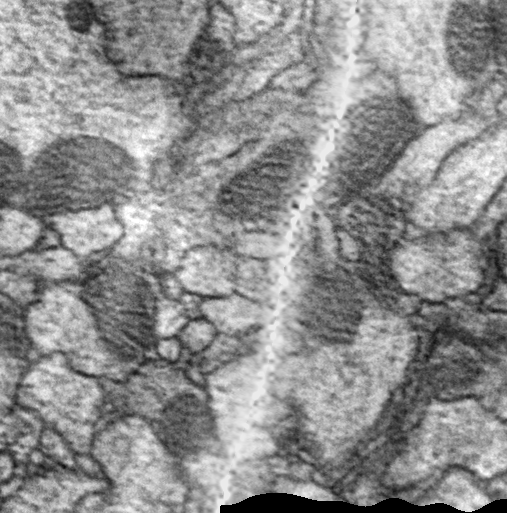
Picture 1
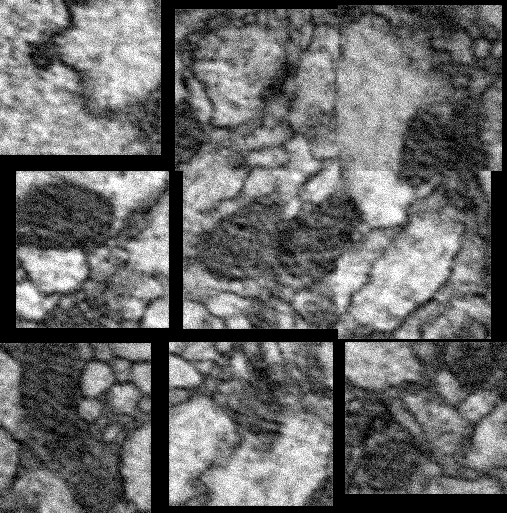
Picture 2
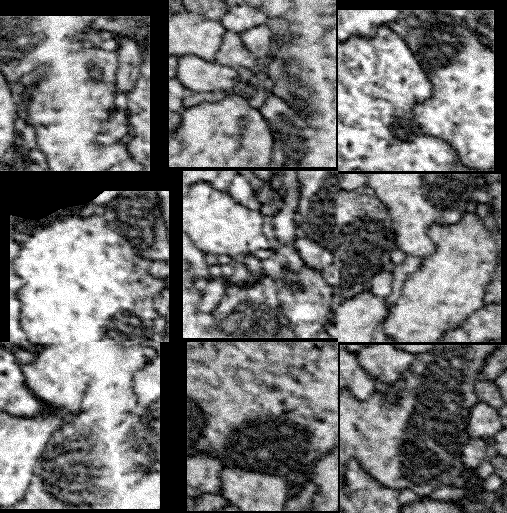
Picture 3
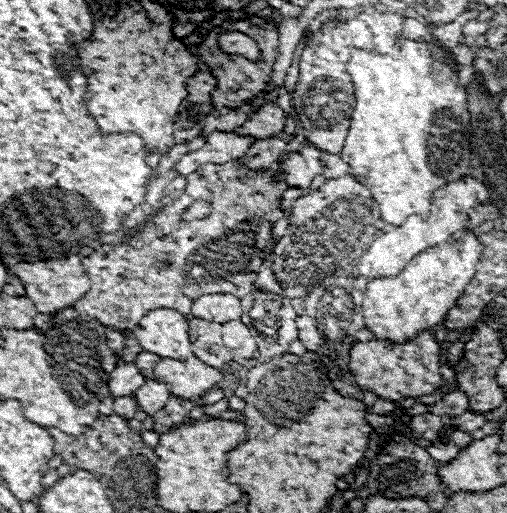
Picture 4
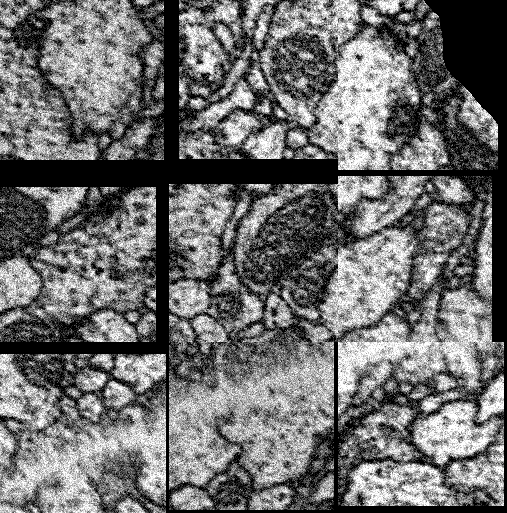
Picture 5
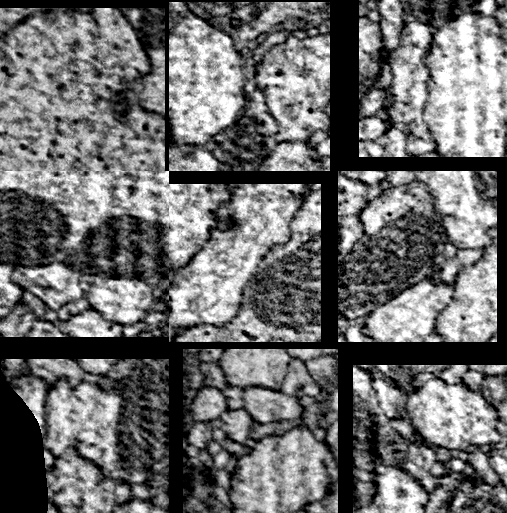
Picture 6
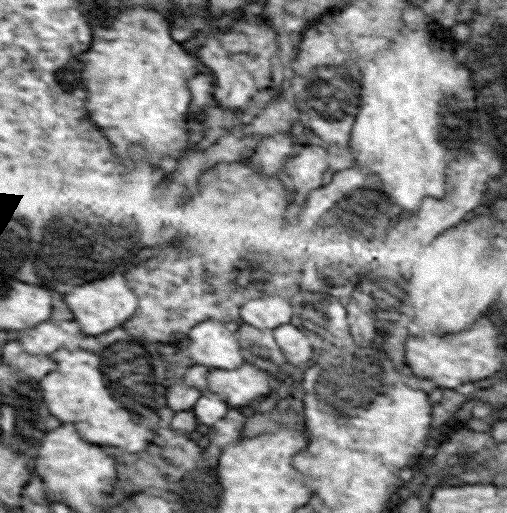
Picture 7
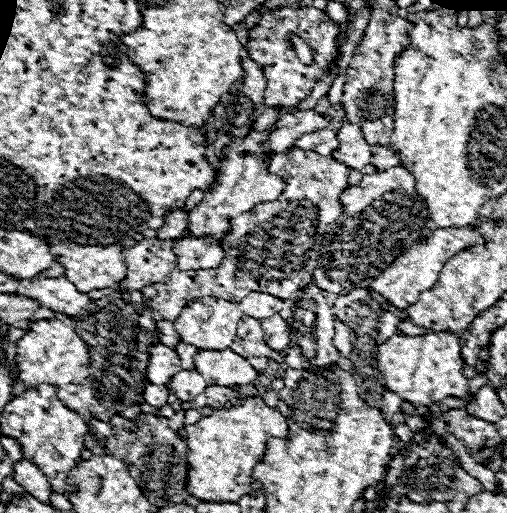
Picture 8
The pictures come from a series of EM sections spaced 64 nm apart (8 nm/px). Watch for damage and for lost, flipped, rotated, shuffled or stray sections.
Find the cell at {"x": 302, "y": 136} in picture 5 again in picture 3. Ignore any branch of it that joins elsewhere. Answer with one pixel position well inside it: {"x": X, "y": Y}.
{"x": 353, "y": 180}

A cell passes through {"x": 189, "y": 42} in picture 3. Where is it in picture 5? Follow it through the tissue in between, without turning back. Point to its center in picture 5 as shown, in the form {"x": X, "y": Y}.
{"x": 106, "y": 332}

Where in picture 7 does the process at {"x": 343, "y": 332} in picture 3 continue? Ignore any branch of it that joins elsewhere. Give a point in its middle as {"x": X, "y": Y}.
{"x": 467, "y": 178}

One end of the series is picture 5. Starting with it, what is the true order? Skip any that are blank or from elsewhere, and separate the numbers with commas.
5, 7, 4, 1, 8, 2, 6, 3

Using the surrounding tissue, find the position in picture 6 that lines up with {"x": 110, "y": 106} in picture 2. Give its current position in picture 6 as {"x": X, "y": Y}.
{"x": 187, "y": 145}

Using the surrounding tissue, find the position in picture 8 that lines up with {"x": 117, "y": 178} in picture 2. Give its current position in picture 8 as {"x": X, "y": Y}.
{"x": 158, "y": 178}

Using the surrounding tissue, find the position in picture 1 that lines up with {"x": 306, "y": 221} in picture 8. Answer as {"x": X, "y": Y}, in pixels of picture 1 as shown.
{"x": 297, "y": 157}

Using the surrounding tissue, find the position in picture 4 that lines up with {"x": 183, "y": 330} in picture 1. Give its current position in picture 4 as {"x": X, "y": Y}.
{"x": 141, "y": 388}

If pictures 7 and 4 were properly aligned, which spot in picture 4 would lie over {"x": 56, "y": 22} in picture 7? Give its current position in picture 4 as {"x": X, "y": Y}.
{"x": 59, "y": 7}

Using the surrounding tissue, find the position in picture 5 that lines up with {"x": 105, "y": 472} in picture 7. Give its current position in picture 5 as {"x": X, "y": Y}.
{"x": 10, "y": 448}

